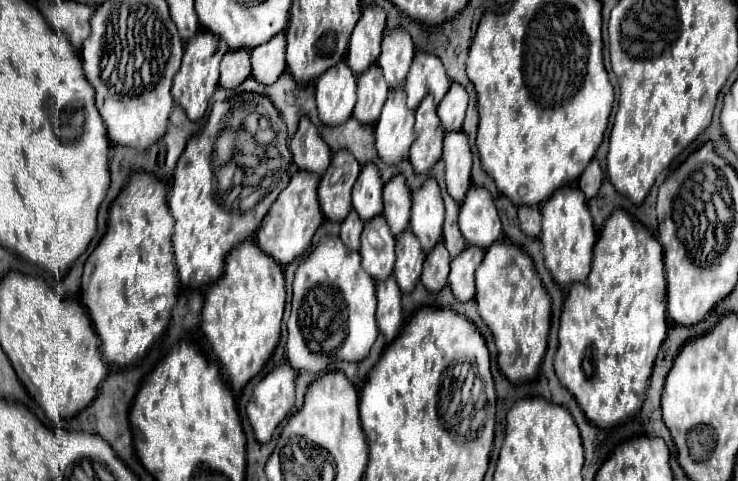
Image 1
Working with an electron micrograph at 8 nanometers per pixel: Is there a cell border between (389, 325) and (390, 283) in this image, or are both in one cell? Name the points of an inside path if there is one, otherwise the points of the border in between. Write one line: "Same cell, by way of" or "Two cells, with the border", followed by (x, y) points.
Same cell, by way of (395, 317)

